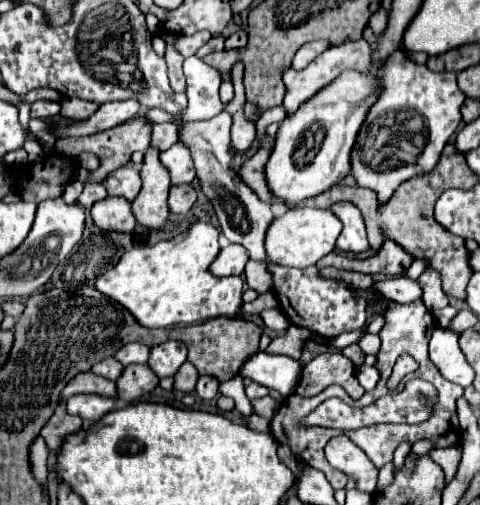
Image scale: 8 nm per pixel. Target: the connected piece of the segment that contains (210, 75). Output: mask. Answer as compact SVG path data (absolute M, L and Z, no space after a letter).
M188 57L184 61L184 75L186 75L188 105L180 113L180 121L190 123L212 119L214 115L218 115L224 109L218 97L220 83L224 79L222 71L212 65L206 65L198 57Z

